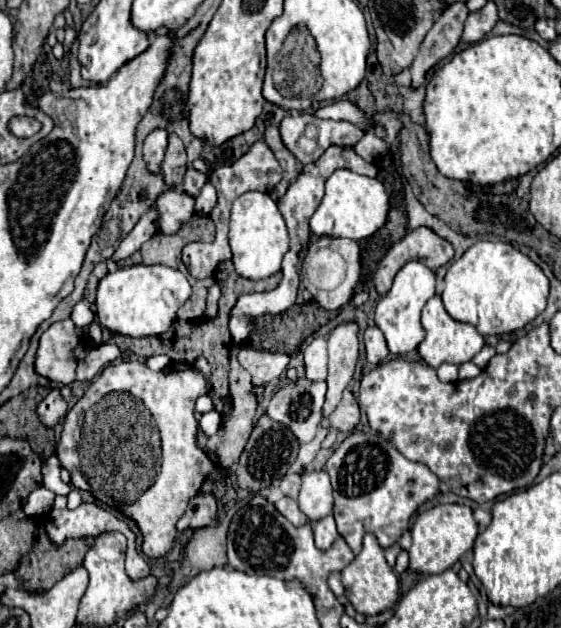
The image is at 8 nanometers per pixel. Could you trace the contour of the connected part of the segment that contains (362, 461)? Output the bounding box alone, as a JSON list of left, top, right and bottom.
[325,432,439,554]

